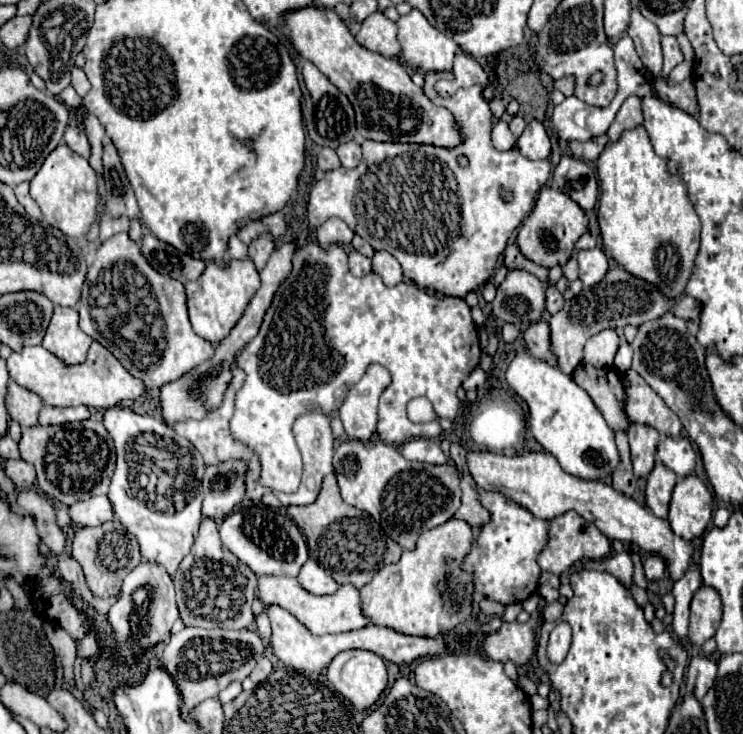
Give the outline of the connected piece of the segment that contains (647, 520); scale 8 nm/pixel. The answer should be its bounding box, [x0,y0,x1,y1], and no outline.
[466,451,692,579]

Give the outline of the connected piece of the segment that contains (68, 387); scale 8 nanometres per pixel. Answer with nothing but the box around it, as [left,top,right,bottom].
[8,343,146,409]

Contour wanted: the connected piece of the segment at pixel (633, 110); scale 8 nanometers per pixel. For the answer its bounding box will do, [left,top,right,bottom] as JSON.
[608,97,642,143]

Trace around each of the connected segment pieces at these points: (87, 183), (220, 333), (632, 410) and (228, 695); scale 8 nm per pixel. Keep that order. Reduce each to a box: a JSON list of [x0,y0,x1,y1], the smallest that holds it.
[[30,143,96,237],[186,257,260,343],[624,369,682,437],[218,681,242,705]]

